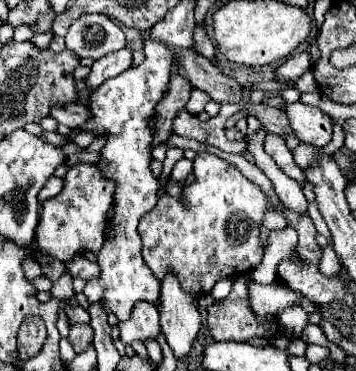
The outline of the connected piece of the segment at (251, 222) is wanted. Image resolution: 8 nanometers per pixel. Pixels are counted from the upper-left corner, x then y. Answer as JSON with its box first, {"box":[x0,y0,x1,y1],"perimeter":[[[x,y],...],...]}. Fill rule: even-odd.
{"box":[139,152,275,294],"perimeter":[[[199,152],[193,160],[195,180],[183,188],[189,208],[175,212],[175,198],[161,196],[157,206],[139,222],[143,260],[161,280],[169,270],[179,276],[187,292],[205,294],[221,278],[257,268],[263,260],[259,228],[267,210],[275,210],[271,198],[223,158]],[[177,216],[177,220],[175,220]]]}

